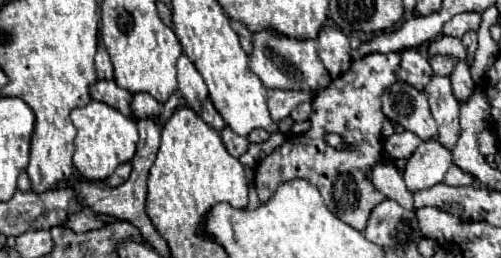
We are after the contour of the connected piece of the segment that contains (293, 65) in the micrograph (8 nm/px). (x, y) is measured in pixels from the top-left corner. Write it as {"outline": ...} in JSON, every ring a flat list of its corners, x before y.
{"outline":[[272,29,252,33,250,69,260,77,266,89,312,89,318,91,330,83,330,75,318,57,314,39,294,39]]}

